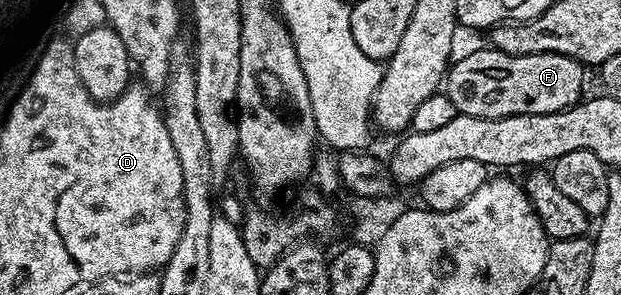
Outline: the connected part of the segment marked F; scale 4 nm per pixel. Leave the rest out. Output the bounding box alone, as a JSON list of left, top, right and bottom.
[444,47,585,120]

